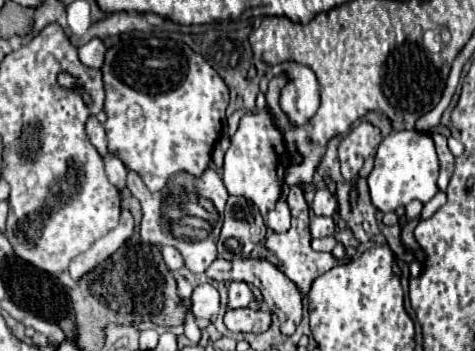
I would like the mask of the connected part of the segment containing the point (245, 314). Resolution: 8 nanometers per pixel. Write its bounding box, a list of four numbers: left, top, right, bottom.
[224,309,270,333]

